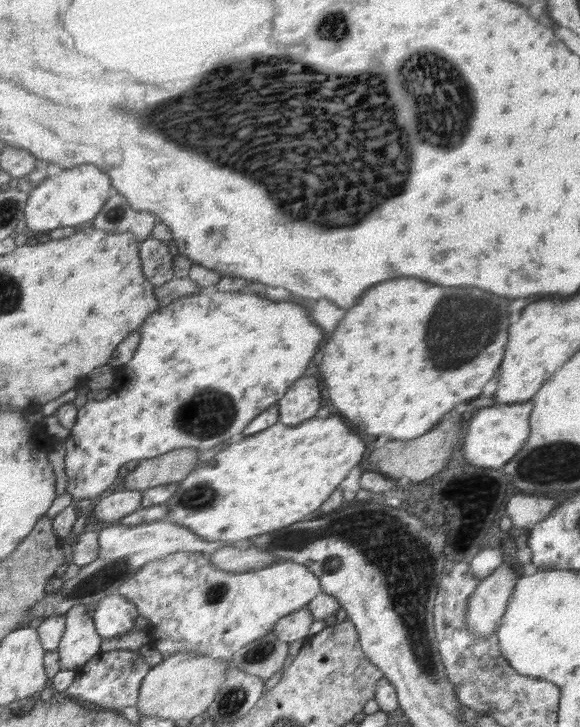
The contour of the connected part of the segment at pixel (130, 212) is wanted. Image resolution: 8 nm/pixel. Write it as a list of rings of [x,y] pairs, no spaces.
[[[112,197],[93,224],[111,233],[133,232],[143,243],[153,236],[159,222],[160,216],[150,211],[136,210],[128,198]]]

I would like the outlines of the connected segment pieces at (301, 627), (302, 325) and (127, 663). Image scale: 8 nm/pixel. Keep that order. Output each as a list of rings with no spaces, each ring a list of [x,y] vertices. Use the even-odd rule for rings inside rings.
[[[305,606],[304,609],[288,614],[286,618],[278,622],[271,634],[274,634],[276,639],[288,643],[293,652],[300,643],[309,638],[313,622],[314,616],[310,615],[310,611]]]
[[[201,290],[195,294],[183,296],[174,300],[172,306],[168,308],[160,308],[150,320],[148,326],[144,326],[144,330],[140,330],[144,334],[144,340],[140,344],[140,354],[134,356],[134,360],[128,364],[128,370],[140,370],[136,378],[124,380],[122,388],[112,394],[108,400],[92,401],[79,410],[79,419],[71,429],[71,434],[66,438],[65,446],[67,448],[67,473],[69,476],[69,490],[75,501],[80,499],[88,499],[100,494],[104,494],[106,490],[112,488],[112,484],[118,478],[118,472],[122,466],[134,462],[134,460],[146,461],[148,459],[163,456],[163,454],[171,453],[176,449],[192,448],[199,449],[202,452],[215,450],[222,442],[233,442],[242,436],[243,430],[258,417],[260,412],[264,412],[266,408],[274,406],[284,392],[302,376],[302,372],[308,368],[310,358],[316,352],[318,342],[322,340],[322,332],[318,326],[314,326],[308,316],[306,310],[300,308],[298,304],[290,304],[290,302],[270,302],[264,300],[256,294],[242,294],[238,292],[222,292],[214,290]]]
[[[140,651],[100,652],[87,665],[78,669],[76,681],[65,695],[84,700],[90,706],[93,705],[99,709],[117,710],[128,708],[128,706],[138,706],[142,686],[151,669]]]

